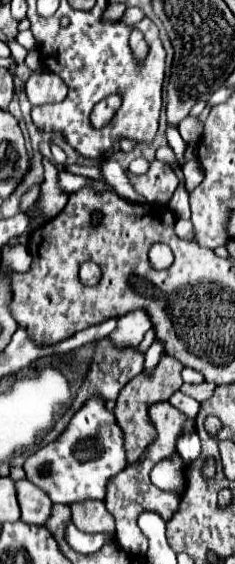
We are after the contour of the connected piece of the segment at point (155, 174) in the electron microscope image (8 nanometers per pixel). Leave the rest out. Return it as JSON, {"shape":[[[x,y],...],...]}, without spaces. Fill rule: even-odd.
{"shape":[[[152,161],[150,169],[140,177],[130,177],[134,189],[146,197],[148,203],[166,205],[178,187],[178,177],[168,163]]]}

